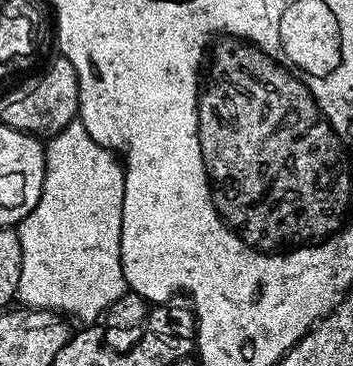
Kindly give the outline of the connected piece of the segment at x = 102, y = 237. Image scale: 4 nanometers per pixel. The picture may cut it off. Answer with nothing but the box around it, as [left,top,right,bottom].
[17,120,128,324]

